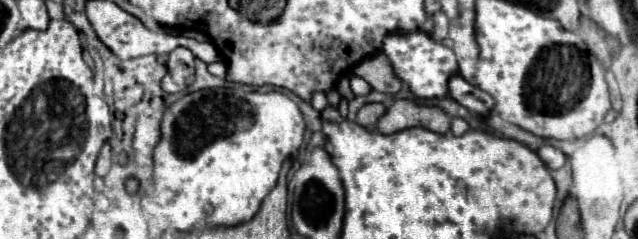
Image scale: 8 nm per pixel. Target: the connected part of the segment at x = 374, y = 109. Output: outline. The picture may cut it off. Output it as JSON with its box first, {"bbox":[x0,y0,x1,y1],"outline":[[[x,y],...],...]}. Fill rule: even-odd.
{"bbox":[356,104,386,130],"outline":[[[366,104],[358,110],[358,116],[356,116],[356,122],[368,130],[374,130],[376,128],[376,122],[380,116],[384,116],[386,108],[384,104]]]}

